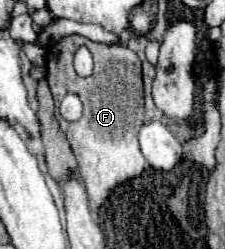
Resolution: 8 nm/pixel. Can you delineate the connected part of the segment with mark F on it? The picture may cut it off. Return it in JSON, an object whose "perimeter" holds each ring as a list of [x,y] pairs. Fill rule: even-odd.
{"perimeter":[[[67,35],[59,39],[55,45],[47,49],[47,81],[59,107],[61,99],[67,93],[79,95],[83,103],[83,115],[77,121],[65,121],[61,115],[57,117],[63,133],[67,135],[75,159],[79,175],[87,187],[89,203],[93,211],[105,203],[111,189],[127,179],[133,179],[143,173],[147,161],[143,159],[137,143],[139,127],[145,119],[143,109],[143,81],[141,81],[141,61],[135,51],[123,45],[101,45],[93,43],[81,35]],[[85,45],[95,53],[95,71],[91,77],[79,77],[73,69],[75,51]]]}

